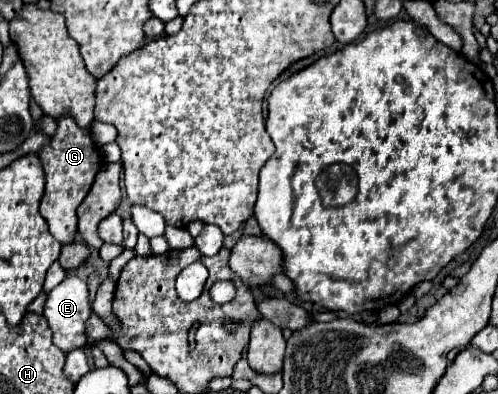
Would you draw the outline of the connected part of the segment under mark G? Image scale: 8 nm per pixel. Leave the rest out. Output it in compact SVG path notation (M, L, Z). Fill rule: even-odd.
M60 116L56 122L58 122L56 134L50 136L50 142L38 150L38 158L42 160L46 172L46 188L40 202L40 212L48 222L50 234L60 244L70 244L78 228L76 208L86 198L96 172L100 170L102 158L88 128L78 128L72 116Z

